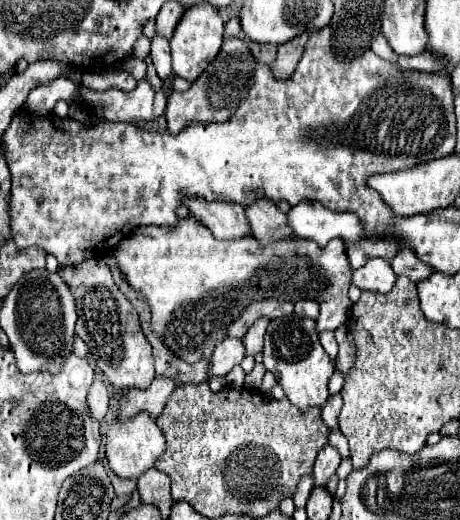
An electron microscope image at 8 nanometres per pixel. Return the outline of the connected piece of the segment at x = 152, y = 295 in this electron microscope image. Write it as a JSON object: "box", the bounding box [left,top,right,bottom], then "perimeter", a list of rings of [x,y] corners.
{"box":[112,218,352,364],"perimeter":[[[194,218],[182,220],[176,230],[168,232],[156,226],[140,226],[132,230],[124,240],[116,244],[112,250],[116,268],[128,282],[132,290],[136,290],[150,306],[150,328],[152,332],[166,344],[166,348],[182,358],[188,364],[198,360],[208,360],[214,346],[222,342],[228,332],[226,328],[240,316],[240,312],[252,302],[262,298],[288,298],[296,302],[298,298],[312,298],[320,304],[318,316],[318,332],[336,330],[346,324],[350,318],[352,302],[348,300],[348,286],[352,280],[352,270],[348,258],[344,256],[344,242],[334,238],[322,250],[312,240],[278,240],[266,252],[258,254],[256,238],[240,238],[240,240],[216,240],[212,232],[196,222]]]}

